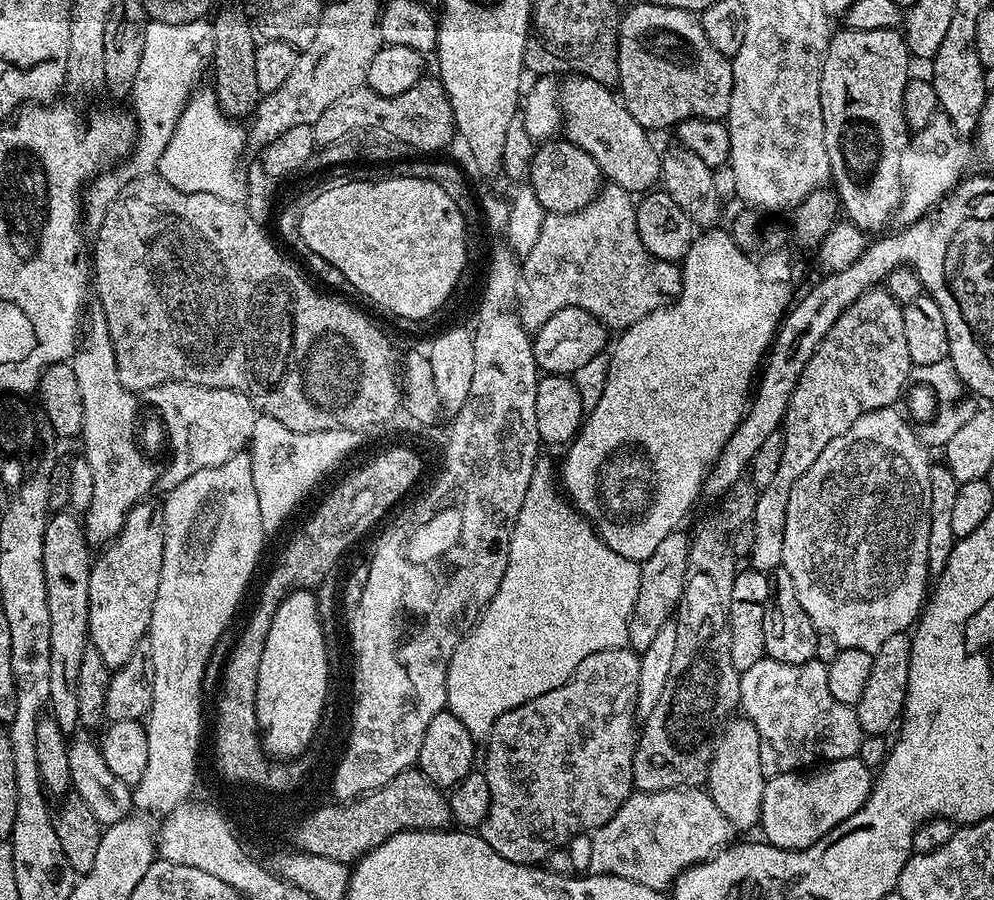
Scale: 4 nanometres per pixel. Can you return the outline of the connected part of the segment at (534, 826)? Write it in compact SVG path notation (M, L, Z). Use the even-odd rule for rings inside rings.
M611 648L610 650L598 650L598 654L590 654L578 662L574 674L562 686L554 690L546 690L538 698L518 706L514 710L506 710L494 722L494 726L488 731L486 743L482 748L483 774L486 776L487 785L490 786L490 806L485 820L478 828L478 835L502 858L519 864L539 865L540 860L547 858L551 852L562 849L569 843L572 837L579 835L582 830L595 830L601 828L607 820L614 818L614 814L626 802L626 798L632 795L634 785L632 782L632 759L636 753L638 739L638 717L636 703L638 702L638 670L640 669L640 657L631 648Z

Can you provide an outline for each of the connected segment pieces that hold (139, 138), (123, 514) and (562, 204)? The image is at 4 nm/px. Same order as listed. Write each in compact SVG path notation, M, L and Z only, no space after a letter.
M207 19L185 24L154 20L146 26L142 59L130 97L130 111L136 121L136 143L130 155L117 163L120 164L117 168L109 167L101 171L85 187L82 193L82 220L89 233L95 234L100 229L102 218L106 218L106 210L110 210L110 202L118 198L118 190L122 190L126 182L139 176L151 176L159 169L162 150L166 150L182 110L201 83L199 80L209 71L213 54L214 30Z
M92 306L87 309L86 315L82 320L82 335L78 341L76 355L70 361L74 375L78 377L78 387L82 393L82 441L84 440L84 452L82 458L90 466L90 471L94 473L94 498L90 501L90 506L87 512L83 513L82 523L84 532L88 535L89 545L99 546L107 545L119 532L122 530L124 520L128 516L128 511L132 509L135 504L139 504L141 500L149 495L148 491L151 488L155 489L158 484L157 469L152 469L152 464L146 457L140 453L140 448L136 445L136 400L138 400L137 393L126 390L126 386L122 386L122 382L118 382L118 362L114 358L114 342L110 342L110 330L106 326L106 314L102 312L99 306Z
M553 138L541 143L532 153L526 184L533 188L538 202L548 214L570 214L583 208L600 193L602 173L598 162L567 138Z

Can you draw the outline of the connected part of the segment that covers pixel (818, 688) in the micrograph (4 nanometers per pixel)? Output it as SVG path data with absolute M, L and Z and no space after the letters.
M767 658L754 662L740 674L740 708L758 730L765 777L799 772L821 762L857 755L865 738L853 705L838 702L830 694L828 666L821 660L805 664Z

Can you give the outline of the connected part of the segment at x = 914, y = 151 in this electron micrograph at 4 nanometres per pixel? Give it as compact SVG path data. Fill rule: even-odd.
M943 114L936 115L926 126L922 126L922 130L911 133L902 154L900 171L900 184L904 187L898 209L901 225L910 225L925 216L960 183L965 175L964 167L968 164L968 143L967 139L953 129L947 116Z

